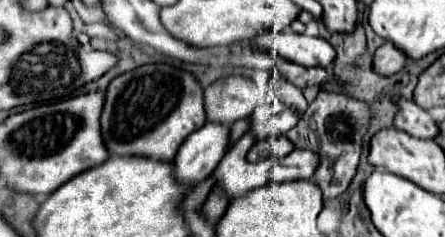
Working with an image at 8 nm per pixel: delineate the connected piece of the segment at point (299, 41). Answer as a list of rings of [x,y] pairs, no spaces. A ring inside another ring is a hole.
[[[290,30],[262,32],[248,42],[258,50],[272,50],[278,56],[306,68],[328,68],[336,58],[336,50],[326,40],[310,38],[306,34],[296,34]]]

